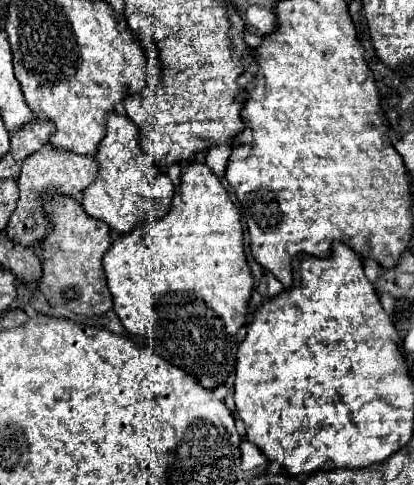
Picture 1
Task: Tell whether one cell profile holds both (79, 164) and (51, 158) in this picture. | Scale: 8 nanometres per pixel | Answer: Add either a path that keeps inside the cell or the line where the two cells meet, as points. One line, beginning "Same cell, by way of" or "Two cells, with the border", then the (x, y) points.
Same cell, by way of (77, 161)

